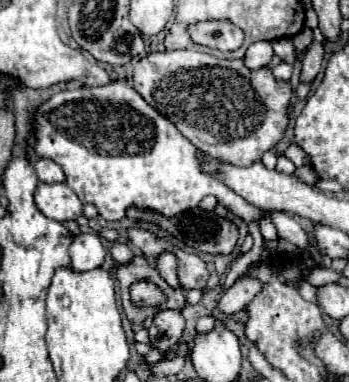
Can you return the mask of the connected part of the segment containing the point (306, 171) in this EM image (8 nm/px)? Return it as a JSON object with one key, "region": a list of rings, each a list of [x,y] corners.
{"region":[[[301,166],[301,168],[297,168],[297,170],[295,170],[295,176],[301,178],[303,182],[307,182],[309,186],[315,186],[315,184],[319,182],[319,176],[315,174],[315,170],[313,170],[311,166]]]}

